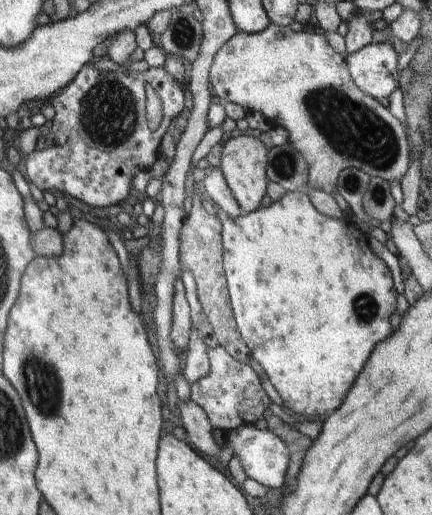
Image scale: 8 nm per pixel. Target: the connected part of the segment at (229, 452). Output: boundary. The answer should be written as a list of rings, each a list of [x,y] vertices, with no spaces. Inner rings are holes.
[[[191,398],[187,401],[179,401],[178,408],[183,424],[183,433],[188,436],[194,446],[200,452],[204,452],[212,458],[216,458],[222,466],[228,466],[233,457],[233,450],[230,445],[219,446],[212,437],[211,422],[208,415]]]

